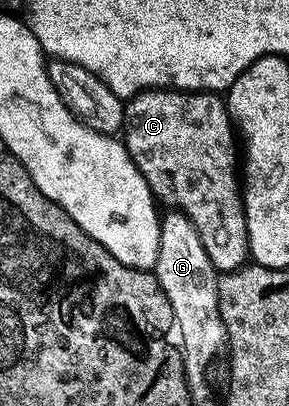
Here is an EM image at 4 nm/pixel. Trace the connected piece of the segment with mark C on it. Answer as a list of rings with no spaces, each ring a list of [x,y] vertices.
[[[152,89],[149,91],[140,91],[138,95],[129,100],[123,113],[123,130],[121,132],[121,142],[126,147],[129,157],[133,161],[133,165],[137,165],[137,169],[141,173],[141,177],[145,177],[145,181],[149,185],[151,194],[155,196],[160,204],[165,204],[168,208],[178,209],[187,215],[192,225],[196,227],[197,233],[201,237],[201,243],[205,247],[209,260],[219,273],[225,271],[236,271],[238,267],[244,266],[248,262],[249,252],[247,250],[247,226],[245,225],[245,213],[243,212],[243,197],[241,194],[241,179],[235,176],[235,166],[240,166],[241,159],[235,156],[235,139],[237,143],[237,135],[233,130],[231,115],[227,111],[226,102],[218,94],[210,91],[176,91],[174,89]]]

